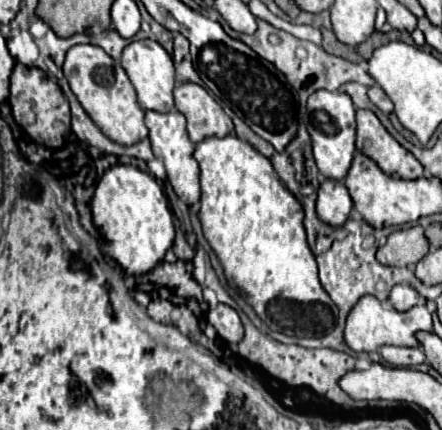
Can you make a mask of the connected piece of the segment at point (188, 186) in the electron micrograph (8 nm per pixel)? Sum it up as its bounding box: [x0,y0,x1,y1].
[145,111,201,205]

